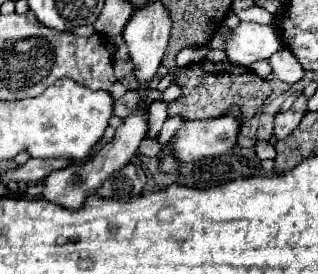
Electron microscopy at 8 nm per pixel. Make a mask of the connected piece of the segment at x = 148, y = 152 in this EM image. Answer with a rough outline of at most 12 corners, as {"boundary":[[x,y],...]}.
{"boundary":[[146,137],[140,153],[146,157],[160,157],[158,141]]}

